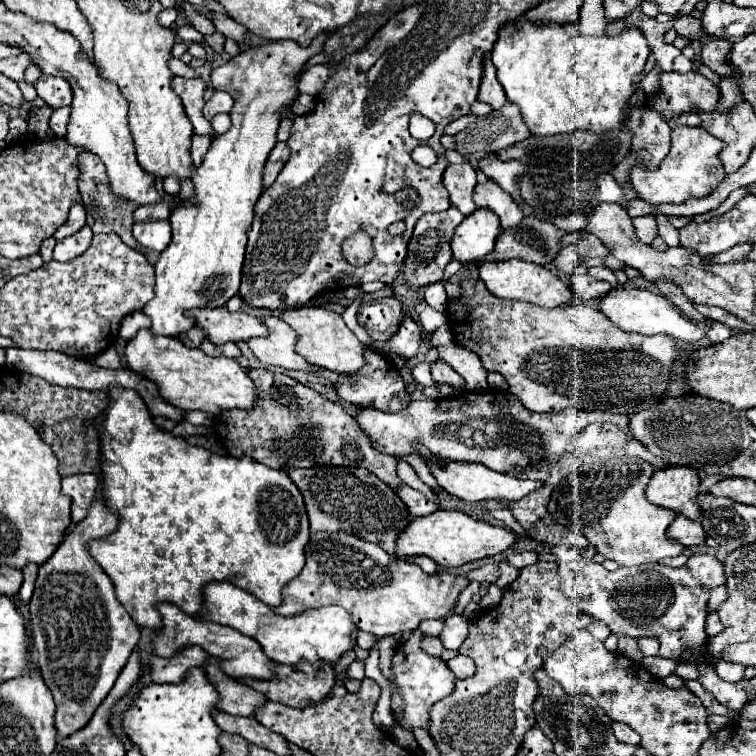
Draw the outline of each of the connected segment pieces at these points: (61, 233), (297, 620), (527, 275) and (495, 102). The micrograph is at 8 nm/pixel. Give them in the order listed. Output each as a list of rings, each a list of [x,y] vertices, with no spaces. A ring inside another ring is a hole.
[[[73,202],[71,204],[71,210],[69,210],[67,222],[61,228],[57,228],[57,232],[53,234],[53,238],[55,240],[61,240],[65,236],[71,236],[73,232],[81,230],[81,226],[85,226],[85,208],[79,202]]]
[[[209,582],[209,586],[205,586],[203,590],[203,596],[205,596],[205,608],[201,612],[203,620],[231,626],[241,634],[255,638],[265,650],[265,654],[277,664],[297,664],[299,660],[307,662],[325,660],[329,664],[335,664],[355,644],[353,630],[357,628],[357,624],[353,622],[353,616],[341,606],[307,610],[305,614],[287,618],[275,614],[273,608],[265,606],[251,592],[233,586],[231,582]]]
[[[505,260],[505,262],[485,262],[479,266],[479,278],[485,282],[487,290],[497,298],[509,298],[509,300],[521,300],[521,302],[533,302],[543,308],[555,308],[569,304],[575,294],[573,290],[559,280],[555,274],[551,274],[547,268],[539,264],[527,264],[523,260]]]
[[[485,56],[481,64],[483,64],[483,78],[479,86],[479,100],[489,102],[493,108],[501,108],[507,102],[507,98],[503,86],[499,86],[499,80],[495,76],[495,66],[489,56]]]

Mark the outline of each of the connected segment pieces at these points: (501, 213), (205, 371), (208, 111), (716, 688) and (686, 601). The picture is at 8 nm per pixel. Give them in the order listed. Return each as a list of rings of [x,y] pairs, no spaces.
[[[481,180],[475,186],[475,194],[473,194],[473,202],[477,204],[477,208],[489,208],[491,212],[495,212],[501,220],[501,228],[503,230],[511,230],[517,228],[519,222],[523,222],[523,212],[521,208],[513,202],[513,198],[509,198],[509,194],[505,194],[497,182],[493,180]]]
[[[139,330],[125,346],[127,364],[145,378],[155,380],[161,396],[181,410],[201,410],[207,414],[221,414],[225,410],[253,410],[257,406],[257,386],[251,380],[247,368],[233,358],[211,358],[199,348],[187,348],[177,338],[153,336],[149,330]]]
[[[215,90],[215,94],[205,102],[205,108],[203,108],[203,116],[207,120],[211,120],[215,114],[219,112],[225,112],[229,114],[229,110],[233,108],[233,98],[227,94],[227,92],[221,92],[221,90]]]
[[[703,666],[701,668],[701,676],[699,682],[703,684],[705,690],[709,690],[723,706],[731,708],[731,710],[741,710],[747,704],[747,692],[741,684],[731,684],[725,682],[717,676],[717,672],[713,668]]]
[[[557,544],[551,548],[557,558],[561,586],[559,590],[585,614],[609,626],[617,636],[653,636],[661,642],[659,656],[671,660],[697,658],[707,642],[705,618],[709,592],[725,584],[723,564],[709,554],[693,554],[685,566],[667,568],[663,564],[629,566],[613,572],[593,560],[585,560],[575,548]]]

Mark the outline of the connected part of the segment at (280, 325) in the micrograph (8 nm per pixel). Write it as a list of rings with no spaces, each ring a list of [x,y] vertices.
[[[269,316],[263,318],[265,326],[269,326],[269,336],[249,340],[249,348],[263,364],[281,366],[287,370],[309,370],[311,364],[295,352],[297,334],[289,328],[281,318]]]

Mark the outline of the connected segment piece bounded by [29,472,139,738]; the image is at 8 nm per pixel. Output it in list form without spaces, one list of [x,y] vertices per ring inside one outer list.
[[[99,472],[97,476],[99,476],[99,488],[97,488],[97,494],[89,506],[87,516],[69,528],[61,546],[53,554],[53,558],[49,558],[49,562],[39,566],[39,578],[35,584],[33,598],[29,602],[29,622],[31,622],[31,630],[33,630],[35,658],[37,658],[39,672],[55,698],[55,704],[57,704],[55,728],[57,728],[59,736],[63,736],[63,738],[67,738],[73,732],[87,726],[87,722],[91,720],[97,706],[103,702],[103,698],[113,688],[119,672],[123,670],[129,654],[133,652],[133,648],[139,640],[137,624],[131,620],[131,616],[127,614],[123,604],[117,600],[115,586],[113,586],[111,578],[93,560],[93,556],[89,554],[89,548],[87,548],[91,540],[105,538],[107,534],[115,532],[117,524],[119,524],[117,514],[111,512],[109,506],[105,504],[103,474]]]

